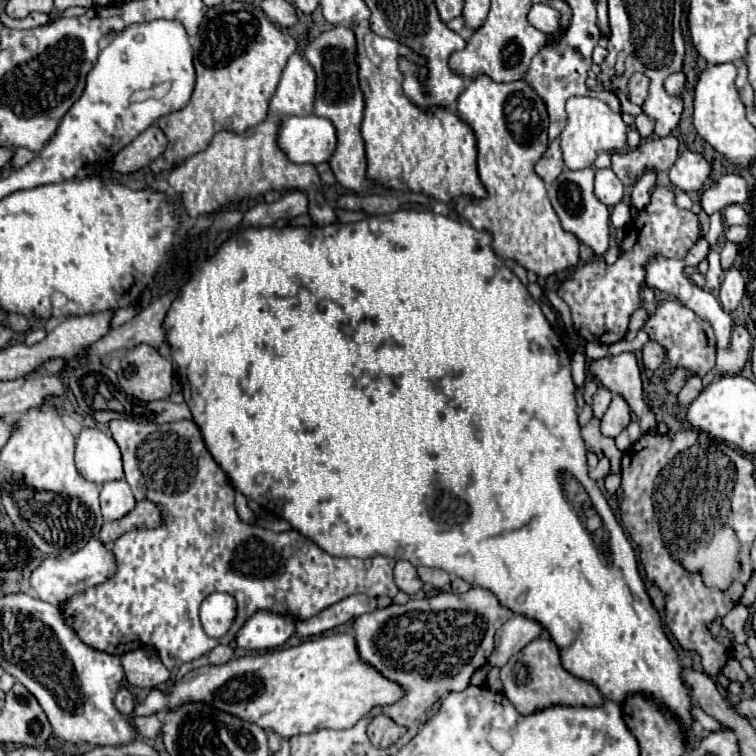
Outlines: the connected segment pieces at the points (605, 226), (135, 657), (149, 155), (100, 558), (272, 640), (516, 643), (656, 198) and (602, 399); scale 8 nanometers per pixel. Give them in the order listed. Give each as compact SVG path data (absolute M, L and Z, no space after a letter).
M587 167L581 171L563 169L563 173L557 177L557 181L553 181L547 187L547 191L551 197L553 209L561 221L561 227L569 233L575 233L581 243L589 245L595 251L595 255L603 255L609 243L609 209L593 193L593 175L595 175L593 167Z
M147 649L127 651L127 653L121 655L121 665L123 665L123 671L125 671L125 679L133 687L153 689L153 687L165 685L171 679L171 673L157 659L153 649L151 649L151 653Z
M153 123L149 125L135 141L131 141L123 151L119 151L113 159L113 169L119 173L131 173L145 167L149 161L159 157L167 147L165 133Z
M93 537L83 549L69 555L67 559L45 559L31 575L31 587L37 591L39 599L59 607L63 601L69 601L75 593L83 593L95 585L101 585L103 581L111 579L115 575L115 555L109 547L99 541L99 537Z
M257 611L239 631L237 645L247 651L263 651L263 649L275 649L283 645L295 629L295 621L285 615L269 613L269 611Z
M515 613L509 621L505 621L497 633L495 633L495 651L489 657L489 663L495 667L501 667L509 661L511 655L521 651L527 643L539 637L543 631L541 623L529 617L523 617Z
M655 185L651 191L651 203L625 227L625 237L633 233L635 243L629 249L621 245L619 259L613 265L605 265L601 259L583 263L575 267L571 277L567 277L557 289L571 309L573 325L579 337L585 341L595 339L597 343L611 345L623 339L631 313L641 307L639 287L643 285L643 265L647 265L655 253L663 257L685 257L691 245L699 241L701 227L697 215L691 209L679 209L675 205L675 191L671 187Z
M599 385L597 393L593 395L593 415L595 415L597 419L603 417L603 413L607 411L607 407L609 407L609 403L611 403L611 399L613 399L613 393L611 393L609 389L605 389L605 387Z

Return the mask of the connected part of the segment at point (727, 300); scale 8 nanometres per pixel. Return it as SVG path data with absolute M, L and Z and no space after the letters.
M737 267L727 269L723 275L723 285L721 285L721 293L719 293L719 301L721 301L723 309L727 309L727 311L737 309L743 293L745 293L745 273Z

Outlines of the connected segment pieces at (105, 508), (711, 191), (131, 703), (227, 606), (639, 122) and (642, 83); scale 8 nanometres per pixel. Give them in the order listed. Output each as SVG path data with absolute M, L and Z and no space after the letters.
M125 479L109 481L101 487L101 511L105 521L117 521L135 507L135 497Z
M727 173L717 181L715 187L709 187L701 193L701 207L707 215L711 215L713 211L721 211L733 203L743 205L747 197L749 197L747 181L741 175Z
M121 687L119 693L117 693L117 697L115 697L115 705L117 705L117 709L119 709L125 717L129 717L129 715L135 711L137 699L139 699L139 697L137 697L133 691L129 691L127 687Z
M211 593L201 603L200 620L203 629L213 638L223 637L231 629L235 615L235 599L229 593Z
M645 113L637 115L637 119L635 119L635 127L637 127L637 131L641 133L641 137L649 137L649 135L653 133L653 121L651 121Z
M633 73L629 79L629 99L632 103L642 106L649 91L651 79L645 73Z

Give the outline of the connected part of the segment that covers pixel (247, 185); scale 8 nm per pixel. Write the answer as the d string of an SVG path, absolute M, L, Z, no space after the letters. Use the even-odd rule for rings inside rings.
M273 117L243 133L223 129L213 137L211 145L205 151L195 153L193 157L173 167L167 181L179 195L189 217L211 213L215 209L227 207L233 199L255 197L271 189L319 189L321 181L315 165L295 165L287 161L287 155L275 141L275 133L279 133L279 121L275 121Z

